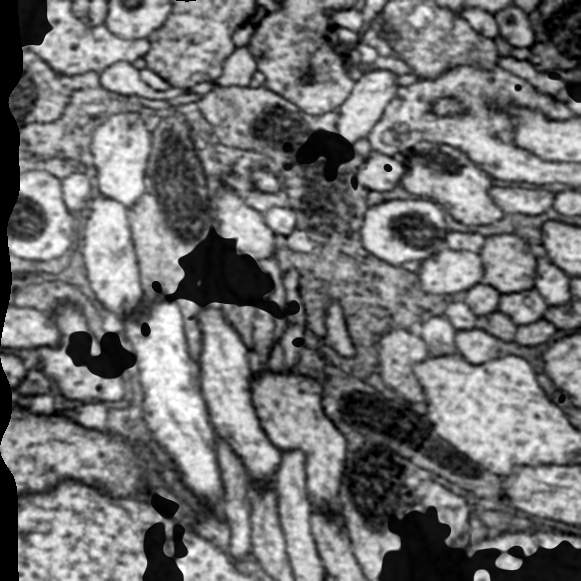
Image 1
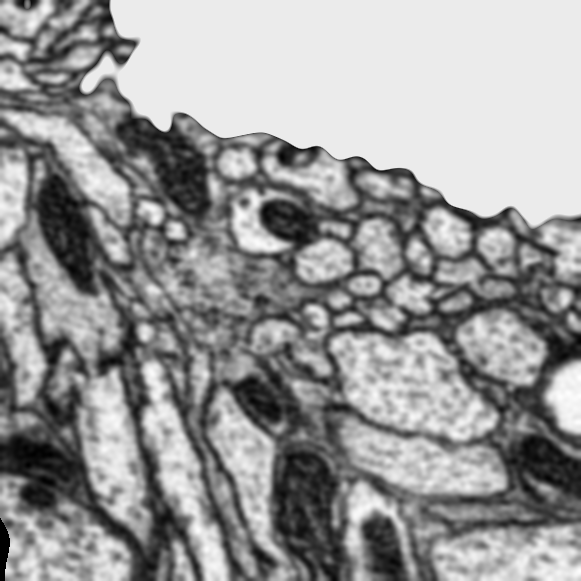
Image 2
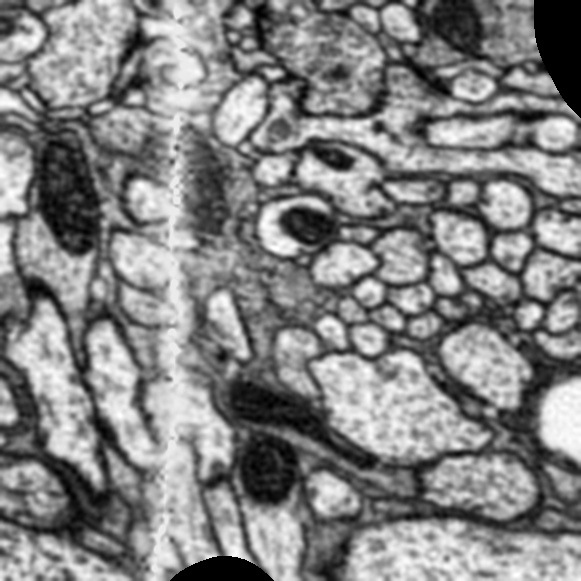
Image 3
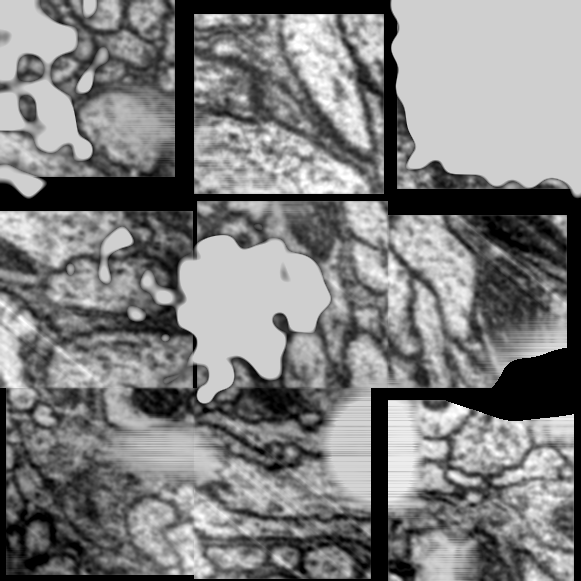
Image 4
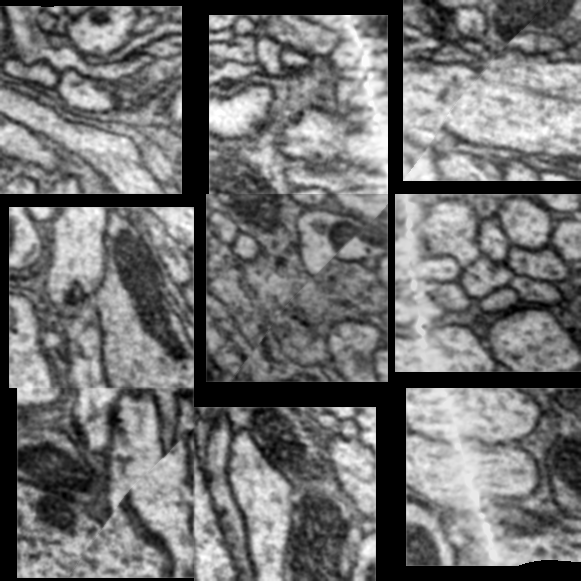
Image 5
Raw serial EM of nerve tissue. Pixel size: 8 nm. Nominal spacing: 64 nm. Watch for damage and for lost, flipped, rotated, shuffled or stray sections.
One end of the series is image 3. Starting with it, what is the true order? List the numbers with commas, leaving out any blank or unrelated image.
3, 1, 4, 2, 5

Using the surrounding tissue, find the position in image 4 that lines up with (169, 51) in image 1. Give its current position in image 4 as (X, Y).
(472, 447)

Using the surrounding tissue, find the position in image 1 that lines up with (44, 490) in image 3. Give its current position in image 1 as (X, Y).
(150, 467)

